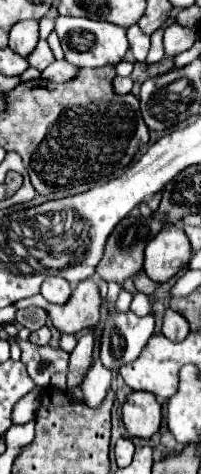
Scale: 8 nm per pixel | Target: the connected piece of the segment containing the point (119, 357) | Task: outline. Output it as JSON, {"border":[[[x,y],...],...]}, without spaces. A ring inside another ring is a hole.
{"border":[[[93,276],[101,288],[103,308],[107,310],[105,326],[101,332],[101,362],[109,370],[119,370],[119,366],[133,362],[147,340],[153,334],[155,318],[153,314],[139,318],[131,310],[117,312],[115,304],[107,300],[107,282]]]}

